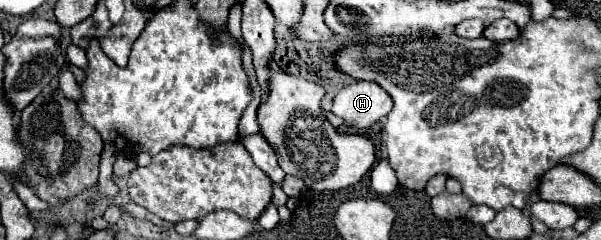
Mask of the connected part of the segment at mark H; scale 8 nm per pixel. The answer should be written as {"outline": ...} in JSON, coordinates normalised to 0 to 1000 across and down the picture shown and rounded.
{"outline":[[[586,342],[572,358],[556,425],[552,467],[576,517],[612,533],[652,458],[649,392],[626,342]]]}

